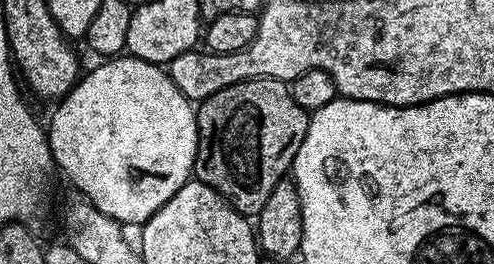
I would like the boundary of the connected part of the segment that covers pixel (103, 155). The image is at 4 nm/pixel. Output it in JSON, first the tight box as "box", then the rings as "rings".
{"box":[49,56,199,227],"rings":[[[111,56],[100,66],[95,66],[91,71],[84,73],[79,81],[75,83],[66,96],[58,99],[55,111],[51,114],[51,126],[49,122],[49,137],[51,139],[51,155],[55,158],[55,165],[63,174],[80,190],[78,192],[82,197],[96,208],[100,209],[105,216],[111,217],[124,227],[138,227],[140,224],[147,222],[165,205],[176,192],[183,187],[192,177],[195,168],[195,157],[197,156],[197,144],[199,143],[199,129],[197,128],[196,107],[190,98],[186,98],[181,92],[181,88],[177,88],[177,84],[173,84],[170,73],[163,66],[154,66],[151,62],[146,62],[140,58],[132,58],[130,56]]]}

